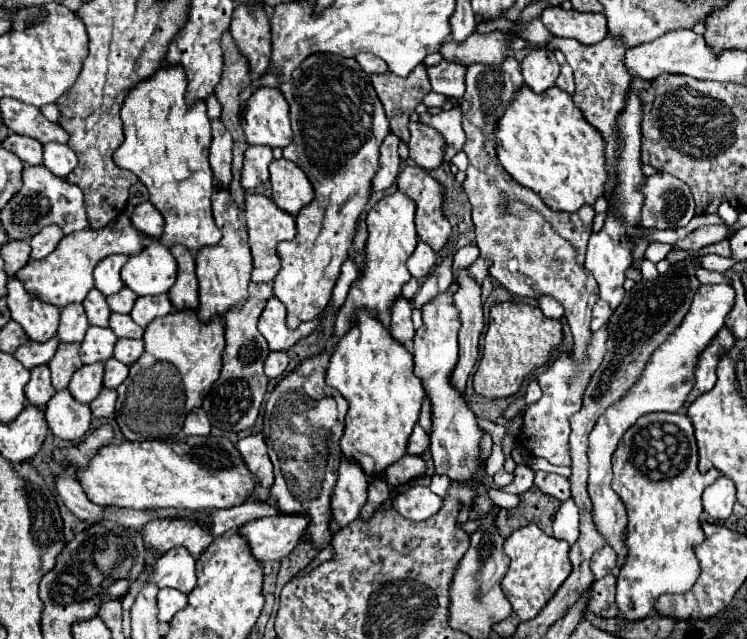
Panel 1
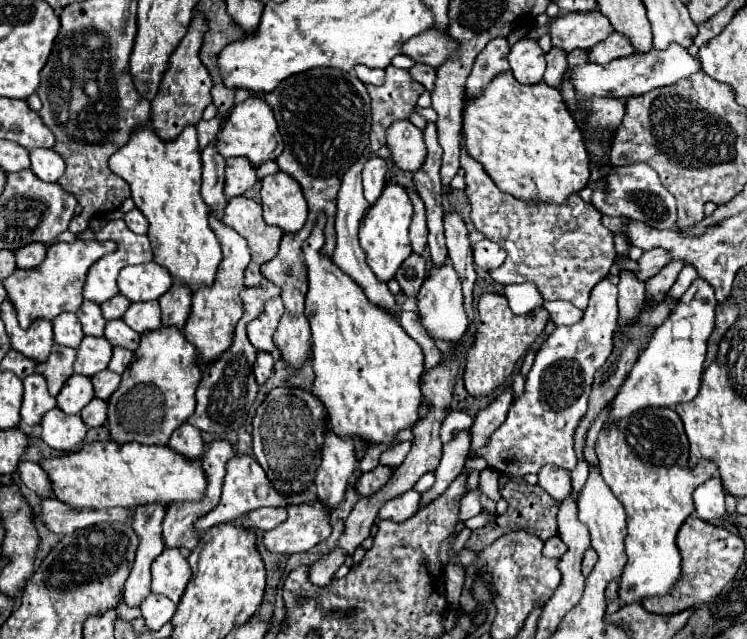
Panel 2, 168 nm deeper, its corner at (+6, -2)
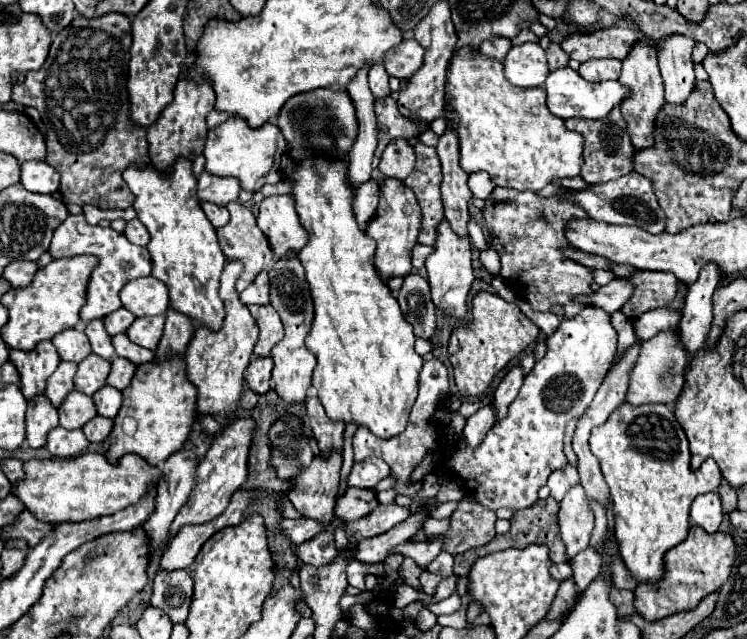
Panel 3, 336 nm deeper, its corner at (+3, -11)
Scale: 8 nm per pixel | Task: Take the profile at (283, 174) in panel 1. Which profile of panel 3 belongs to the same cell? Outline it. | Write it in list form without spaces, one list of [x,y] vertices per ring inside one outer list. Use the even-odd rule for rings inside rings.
[[[291,195],[265,197],[259,205],[257,225],[267,235],[277,259],[287,257],[287,253],[297,255],[297,251],[307,243],[307,233],[299,223]]]

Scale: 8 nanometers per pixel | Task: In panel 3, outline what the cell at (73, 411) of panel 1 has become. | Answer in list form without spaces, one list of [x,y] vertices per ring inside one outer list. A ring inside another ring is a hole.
[[[55,427],[47,437],[47,449],[51,451],[51,455],[61,457],[61,459],[77,457],[79,453],[83,453],[87,449],[87,445],[89,445],[89,441],[85,439],[81,429],[67,431],[63,427]]]

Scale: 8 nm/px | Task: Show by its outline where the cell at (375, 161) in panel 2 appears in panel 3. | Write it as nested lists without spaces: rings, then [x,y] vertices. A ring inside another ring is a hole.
[[[369,179],[367,183],[359,185],[357,187],[357,193],[355,193],[355,203],[353,203],[353,211],[355,211],[355,217],[357,217],[357,223],[361,229],[367,227],[367,223],[373,219],[375,215],[375,209],[377,209],[377,201],[379,201],[379,185],[377,181]]]

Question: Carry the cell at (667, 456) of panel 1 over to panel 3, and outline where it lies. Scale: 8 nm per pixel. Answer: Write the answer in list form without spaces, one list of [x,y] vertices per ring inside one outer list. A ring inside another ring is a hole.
[[[629,403],[619,405],[607,419],[603,427],[591,431],[589,447],[599,459],[601,473],[611,489],[613,515],[615,515],[615,537],[619,543],[619,553],[627,569],[635,575],[637,581],[655,583],[665,573],[663,557],[665,551],[685,541],[689,533],[689,507],[693,499],[701,493],[715,491],[721,483],[721,471],[713,459],[707,459],[699,471],[689,467],[689,443],[685,431],[677,423],[673,411],[667,405],[639,405],[631,407]]]

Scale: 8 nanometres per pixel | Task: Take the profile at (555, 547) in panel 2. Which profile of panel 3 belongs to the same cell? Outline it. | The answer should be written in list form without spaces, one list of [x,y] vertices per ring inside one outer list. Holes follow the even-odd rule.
[[[569,563],[553,565],[553,567],[549,569],[549,573],[551,573],[553,579],[557,579],[557,581],[561,583],[561,581],[565,581],[565,579],[571,579],[571,565],[569,565]]]

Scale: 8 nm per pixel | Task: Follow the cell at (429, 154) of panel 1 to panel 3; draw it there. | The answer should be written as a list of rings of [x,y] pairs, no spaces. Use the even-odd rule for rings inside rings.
[[[393,139],[381,155],[379,171],[385,177],[405,179],[411,173],[411,167],[415,167],[415,153],[411,151],[411,145],[405,139]]]

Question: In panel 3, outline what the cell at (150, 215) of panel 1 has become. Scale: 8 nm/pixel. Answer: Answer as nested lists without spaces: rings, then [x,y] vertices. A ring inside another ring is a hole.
[[[131,219],[125,225],[125,237],[135,245],[147,245],[149,243],[149,231],[147,231],[147,227],[143,227],[143,223],[139,219]]]

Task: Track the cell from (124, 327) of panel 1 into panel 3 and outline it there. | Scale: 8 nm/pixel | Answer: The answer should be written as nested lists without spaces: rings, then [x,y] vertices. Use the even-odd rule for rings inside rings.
[[[125,333],[113,337],[113,347],[115,347],[119,357],[125,357],[125,359],[129,359],[135,365],[143,365],[143,363],[149,363],[153,359],[153,353],[149,349],[143,349],[139,345],[131,343]]]

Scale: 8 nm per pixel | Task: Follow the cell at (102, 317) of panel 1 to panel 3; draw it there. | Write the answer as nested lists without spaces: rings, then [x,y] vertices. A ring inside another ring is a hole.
[[[91,321],[85,325],[85,335],[89,337],[91,349],[95,355],[113,361],[115,359],[115,349],[111,345],[111,335],[105,331],[103,321]]]

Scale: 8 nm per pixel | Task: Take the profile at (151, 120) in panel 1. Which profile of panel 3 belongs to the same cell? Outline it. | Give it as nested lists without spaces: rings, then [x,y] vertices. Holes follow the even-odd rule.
[[[179,159],[175,163],[175,171],[167,177],[163,177],[151,165],[147,165],[145,169],[129,167],[123,173],[123,179],[135,195],[133,207],[137,211],[137,217],[143,221],[151,235],[151,241],[147,245],[153,257],[151,275],[167,285],[169,307],[173,311],[187,315],[199,327],[219,331],[225,319],[225,311],[223,301],[217,295],[217,289],[219,275],[227,259],[217,243],[215,229],[223,227],[229,221],[229,211],[213,203],[199,203],[195,195],[197,179],[191,171],[191,161],[187,159]]]

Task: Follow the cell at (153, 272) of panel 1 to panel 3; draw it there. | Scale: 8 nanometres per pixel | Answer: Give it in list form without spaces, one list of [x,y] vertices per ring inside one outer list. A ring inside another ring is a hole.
[[[139,277],[121,289],[121,303],[137,317],[163,315],[169,309],[167,285],[155,277]]]

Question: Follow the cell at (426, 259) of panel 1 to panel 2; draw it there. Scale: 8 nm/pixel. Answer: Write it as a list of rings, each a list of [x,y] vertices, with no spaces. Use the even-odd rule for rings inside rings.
[[[412,252],[412,254],[402,262],[402,266],[398,268],[396,280],[398,280],[398,284],[402,286],[402,292],[404,292],[404,294],[408,294],[408,296],[418,294],[422,282],[426,280],[426,260],[424,260],[420,254]]]

